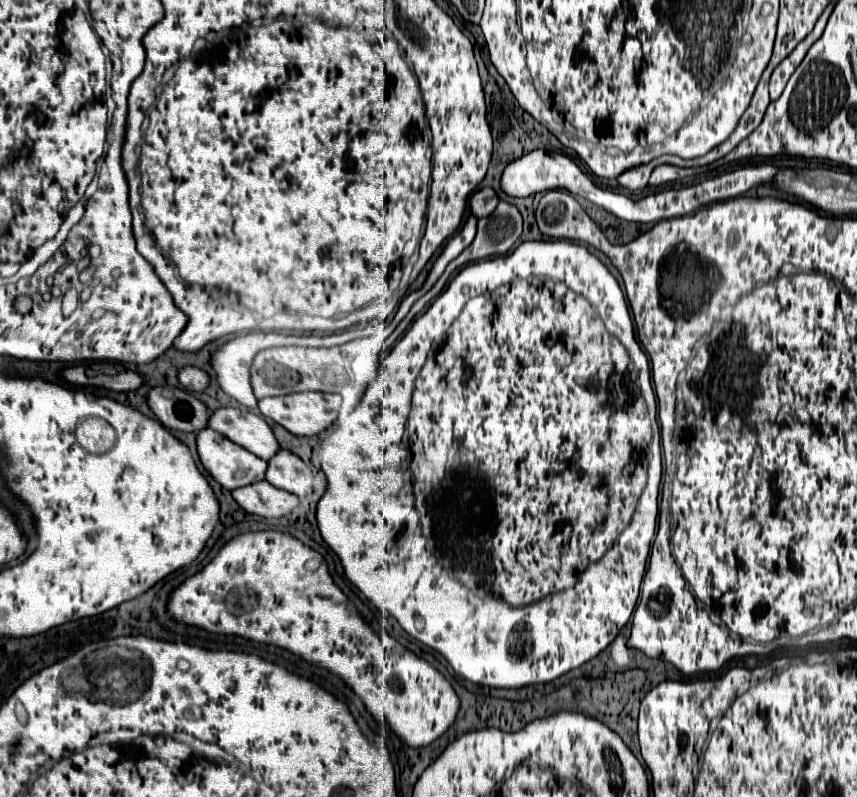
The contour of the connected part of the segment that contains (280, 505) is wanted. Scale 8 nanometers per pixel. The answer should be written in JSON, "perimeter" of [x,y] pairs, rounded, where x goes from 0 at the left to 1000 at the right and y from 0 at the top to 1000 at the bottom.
{"perimeter":[[[309,602],[286,612],[277,612],[272,617],[272,625],[286,642],[305,650],[328,650],[342,642],[349,632],[349,625],[344,620],[326,615]]]}

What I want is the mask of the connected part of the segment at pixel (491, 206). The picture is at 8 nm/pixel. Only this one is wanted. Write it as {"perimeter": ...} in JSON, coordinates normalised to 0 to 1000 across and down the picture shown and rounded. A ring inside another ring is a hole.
{"perimeter":[[[561,236],[550,246],[547,256],[550,256],[550,266],[557,274],[564,274],[564,271],[571,271],[580,261],[582,248],[580,248],[580,241],[575,236]]]}

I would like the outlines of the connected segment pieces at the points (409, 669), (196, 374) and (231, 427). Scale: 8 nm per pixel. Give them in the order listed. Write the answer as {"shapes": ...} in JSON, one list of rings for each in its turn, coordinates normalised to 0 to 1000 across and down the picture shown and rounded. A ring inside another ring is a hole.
{"shapes":[[[[319,665],[279,670],[265,680],[235,718],[204,738],[197,750],[197,768],[204,778],[235,785],[244,793],[277,795],[298,806],[321,808],[396,846],[412,863],[412,868],[421,873],[435,900],[441,906],[446,901],[452,903],[456,916],[477,936],[503,934],[522,918],[533,898],[536,876],[526,858],[503,833],[480,821],[461,802],[455,801],[455,807],[442,803],[440,793],[426,783],[419,770],[410,770],[405,765],[405,750],[386,728],[377,698],[337,670]]],[[[221,459],[221,462],[214,462],[209,467],[209,479],[221,489],[221,492],[237,492],[242,484],[244,484],[244,469],[235,462],[228,462],[228,459]]],[[[256,512],[249,517],[244,537],[258,542],[270,555],[298,567],[307,577],[316,577],[326,567],[326,555],[314,532],[286,512]]]]}

